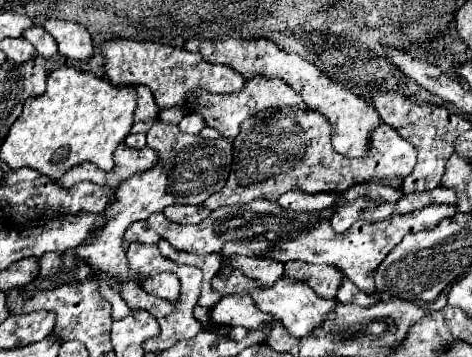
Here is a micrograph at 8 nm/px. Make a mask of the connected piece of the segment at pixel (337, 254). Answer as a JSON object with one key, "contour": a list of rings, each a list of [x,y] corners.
{"contour":[[[254,199],[244,205],[228,205],[228,207],[218,207],[214,209],[202,223],[198,225],[180,225],[168,221],[162,213],[150,215],[150,219],[133,223],[126,231],[124,239],[131,242],[158,243],[158,239],[166,239],[174,249],[178,251],[188,251],[188,253],[198,253],[198,255],[208,255],[208,253],[218,253],[218,255],[266,255],[276,261],[304,261],[304,263],[326,263],[332,267],[338,267],[346,277],[366,295],[376,295],[376,283],[374,283],[374,271],[378,265],[384,261],[384,257],[404,239],[408,233],[424,231],[424,229],[434,229],[442,219],[454,217],[456,207],[454,205],[430,205],[420,211],[412,213],[398,213],[394,211],[390,217],[382,221],[356,221],[348,231],[336,233],[330,227],[328,219],[318,219],[314,213],[306,211],[282,211],[276,201],[268,199]]]}

